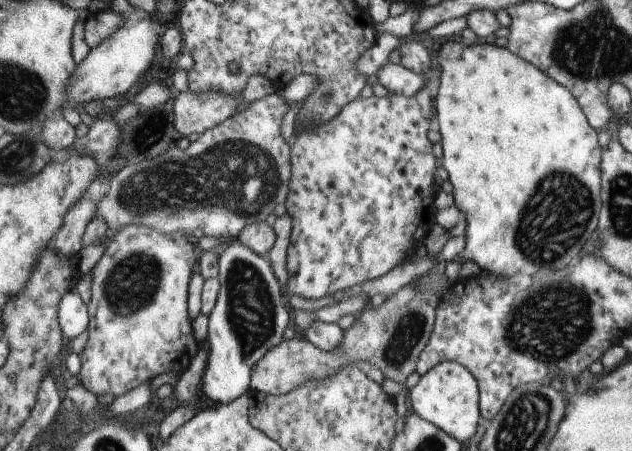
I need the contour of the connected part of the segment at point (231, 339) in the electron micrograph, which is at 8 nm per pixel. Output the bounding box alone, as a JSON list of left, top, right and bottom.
[200,239,290,404]

